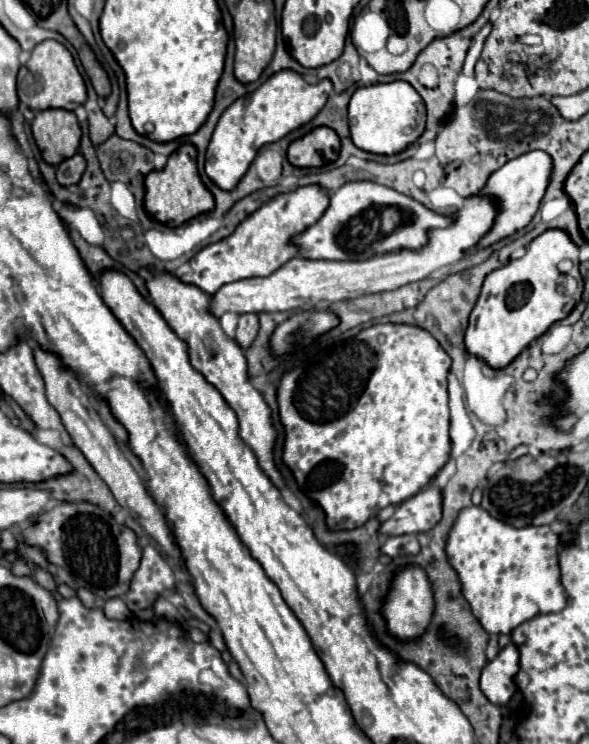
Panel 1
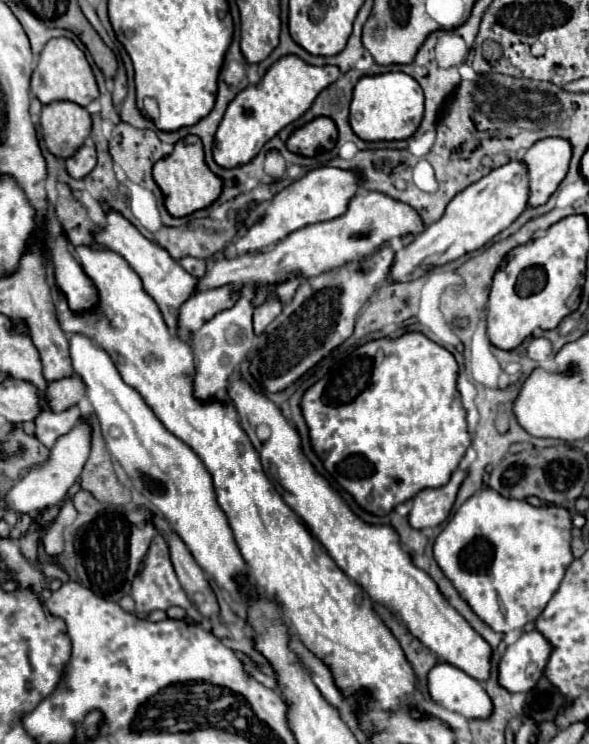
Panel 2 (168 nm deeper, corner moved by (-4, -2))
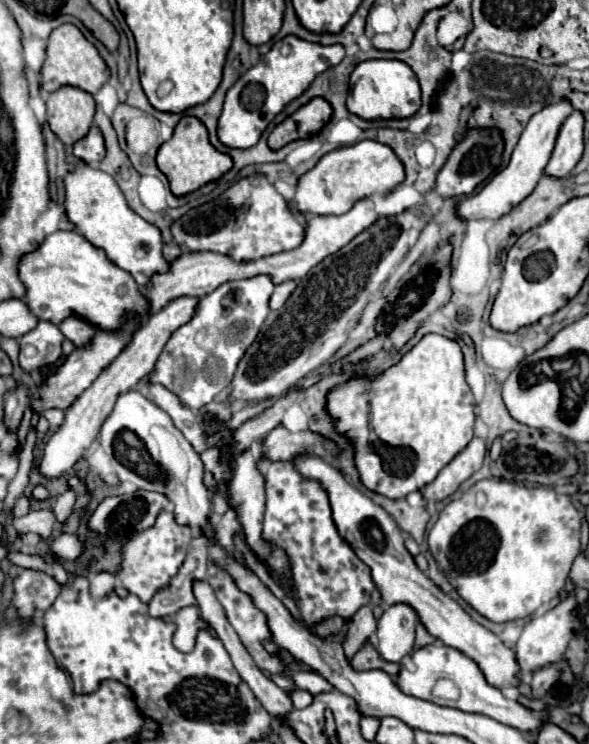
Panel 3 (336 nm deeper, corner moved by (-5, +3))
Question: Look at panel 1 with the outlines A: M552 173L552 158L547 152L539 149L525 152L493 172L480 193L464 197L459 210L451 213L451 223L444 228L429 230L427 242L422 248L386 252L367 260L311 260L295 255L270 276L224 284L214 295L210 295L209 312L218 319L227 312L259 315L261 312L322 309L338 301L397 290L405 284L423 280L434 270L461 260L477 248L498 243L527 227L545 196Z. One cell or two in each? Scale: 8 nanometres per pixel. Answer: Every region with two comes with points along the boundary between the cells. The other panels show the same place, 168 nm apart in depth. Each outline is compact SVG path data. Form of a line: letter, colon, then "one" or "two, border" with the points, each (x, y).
A: two, border (479, 193), (492, 197), (498, 204), (498, 211), (490, 230), (478, 242), (477, 247)

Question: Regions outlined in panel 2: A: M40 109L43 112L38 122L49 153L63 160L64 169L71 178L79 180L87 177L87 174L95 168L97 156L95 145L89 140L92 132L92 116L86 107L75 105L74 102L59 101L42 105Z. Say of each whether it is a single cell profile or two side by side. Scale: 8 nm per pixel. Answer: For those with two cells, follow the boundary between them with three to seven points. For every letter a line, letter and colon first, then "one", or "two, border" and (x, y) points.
A: two, border (88, 140), (75, 151), (63, 160)

